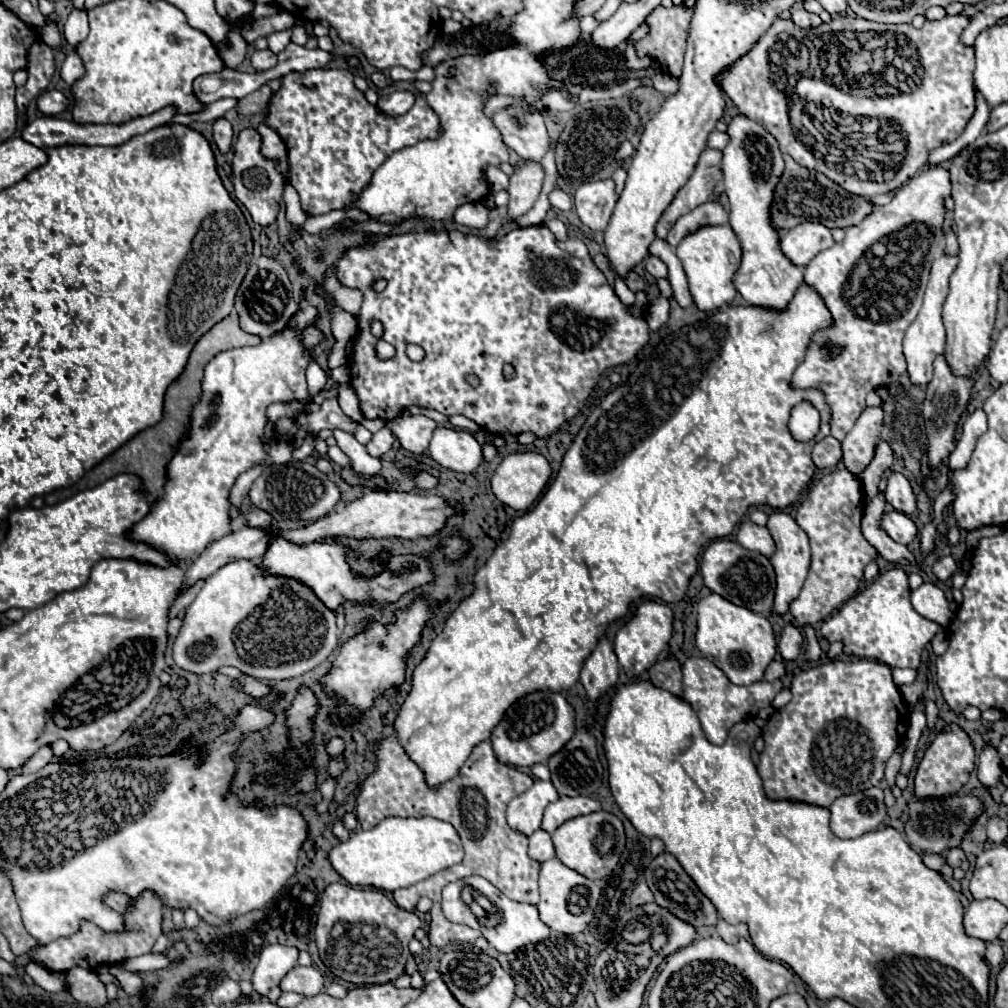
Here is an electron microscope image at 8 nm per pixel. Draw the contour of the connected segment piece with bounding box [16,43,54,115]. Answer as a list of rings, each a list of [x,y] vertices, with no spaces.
[[[34,43],[28,53],[28,83],[16,89],[16,105],[20,115],[24,115],[30,99],[36,99],[50,83],[54,75],[52,49],[44,43]]]

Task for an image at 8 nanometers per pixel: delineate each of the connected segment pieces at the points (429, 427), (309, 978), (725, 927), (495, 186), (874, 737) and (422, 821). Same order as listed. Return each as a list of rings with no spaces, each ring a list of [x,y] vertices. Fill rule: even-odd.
[[[412,415],[412,417],[396,417],[394,421],[388,423],[390,429],[394,429],[400,445],[410,451],[412,455],[420,457],[428,451],[430,439],[434,429],[438,427],[434,421],[422,417],[422,415]]]
[[[296,965],[280,981],[280,989],[282,991],[294,991],[302,997],[314,997],[324,989],[324,977],[314,967]]]
[[[720,921],[720,923],[716,925],[716,929],[718,929],[718,935],[720,935],[726,943],[738,943],[740,939],[750,939],[750,937],[748,937],[748,927],[746,927],[744,923],[740,923],[740,925],[730,925],[730,923],[726,923],[726,921]]]
[[[488,167],[486,169],[486,179],[490,183],[492,193],[496,193],[500,189],[506,189],[506,185],[508,185],[508,175],[504,175],[498,167]]]
[[[830,659],[824,665],[810,667],[794,675],[792,701],[778,709],[770,727],[762,729],[764,751],[760,753],[758,773],[764,781],[766,795],[770,799],[794,799],[820,807],[830,807],[834,799],[850,793],[858,793],[878,785],[884,779],[884,765],[906,737],[910,725],[910,711],[894,679],[892,669],[880,661],[840,661]]]
[[[388,817],[376,827],[352,831],[348,841],[340,841],[328,853],[332,869],[352,887],[376,887],[396,891],[410,887],[434,873],[460,863],[464,857],[456,829],[434,817]]]

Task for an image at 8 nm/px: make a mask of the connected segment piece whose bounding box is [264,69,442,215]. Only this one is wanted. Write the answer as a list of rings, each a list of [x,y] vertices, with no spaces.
[[[308,69],[304,73],[288,73],[280,77],[280,89],[272,95],[264,125],[274,129],[288,147],[290,183],[298,191],[302,209],[308,215],[322,215],[336,207],[350,205],[360,191],[370,185],[374,171],[398,149],[416,145],[424,139],[438,139],[442,125],[438,113],[430,109],[426,97],[420,93],[414,107],[404,115],[388,115],[376,105],[370,105],[360,89],[354,85],[354,75],[348,69]]]

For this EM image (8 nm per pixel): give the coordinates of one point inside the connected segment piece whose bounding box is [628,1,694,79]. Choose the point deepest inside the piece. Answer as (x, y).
(666, 42)

